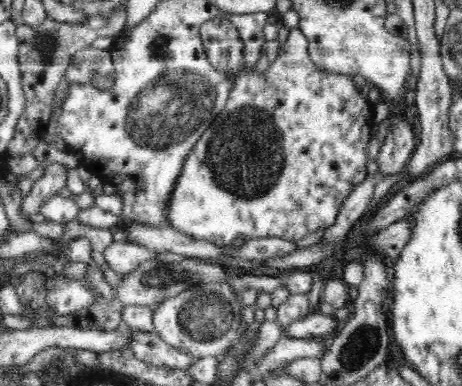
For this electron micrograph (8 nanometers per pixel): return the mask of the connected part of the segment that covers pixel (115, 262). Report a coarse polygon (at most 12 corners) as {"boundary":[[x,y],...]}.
{"boundary":[[132,241],[103,252],[109,267],[131,274],[158,253]]}

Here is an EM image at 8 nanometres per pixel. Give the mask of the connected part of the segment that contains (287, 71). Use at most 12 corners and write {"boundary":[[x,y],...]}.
{"boundary":[[298,27],[262,74],[235,74],[168,200],[228,246],[332,226],[368,176],[374,104]]}

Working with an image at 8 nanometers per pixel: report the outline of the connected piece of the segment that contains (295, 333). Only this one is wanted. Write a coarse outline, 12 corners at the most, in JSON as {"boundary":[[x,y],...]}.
{"boundary":[[320,310],[282,329],[286,338],[320,338],[342,324]]}

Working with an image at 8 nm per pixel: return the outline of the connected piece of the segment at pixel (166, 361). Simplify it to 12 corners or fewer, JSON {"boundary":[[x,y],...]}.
{"boundary":[[132,329],[130,349],[142,362],[178,370],[193,357],[156,333]]}

